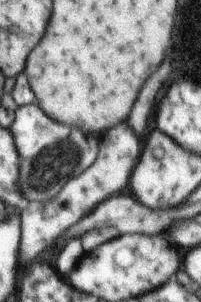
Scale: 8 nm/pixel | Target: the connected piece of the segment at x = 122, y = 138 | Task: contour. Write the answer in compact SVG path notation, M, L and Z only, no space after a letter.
M120 124L108 134L99 137L99 151L96 160L82 174L72 178L64 185L62 192L44 203L36 205L29 202L22 214L21 220L21 243L19 246L19 278L21 270L31 263L38 254L42 254L48 246L63 236L63 233L75 225L80 218L90 214L101 202L112 197L116 192L122 192L130 180L134 165L139 159L140 138L126 124Z

